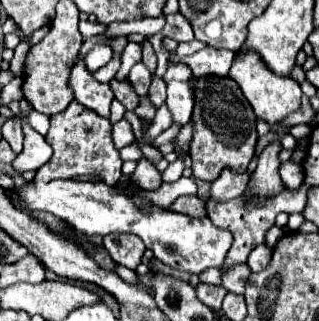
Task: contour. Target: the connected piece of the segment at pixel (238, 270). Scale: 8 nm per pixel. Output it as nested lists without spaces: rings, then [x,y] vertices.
[[[246,263],[242,265],[232,265],[222,273],[222,287],[228,289],[230,293],[244,293],[246,279],[250,275],[250,267]]]

